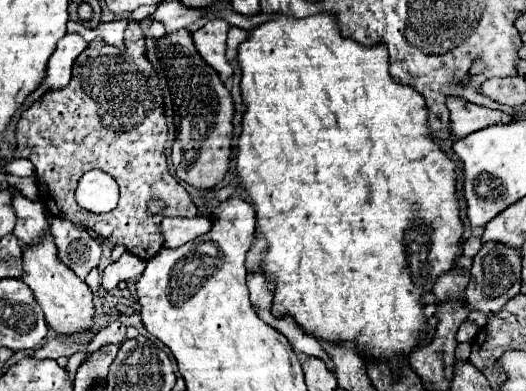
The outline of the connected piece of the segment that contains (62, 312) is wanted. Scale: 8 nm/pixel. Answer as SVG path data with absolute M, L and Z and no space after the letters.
M50 229L36 243L22 247L22 277L20 279L34 291L34 299L42 307L46 321L52 329L64 335L90 329L90 313L94 313L92 291L84 281L76 277L76 273L72 273L72 269L60 263Z

